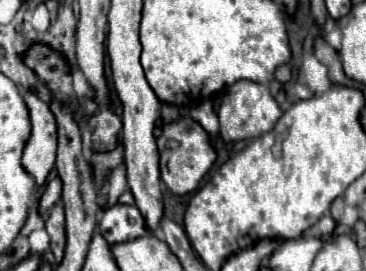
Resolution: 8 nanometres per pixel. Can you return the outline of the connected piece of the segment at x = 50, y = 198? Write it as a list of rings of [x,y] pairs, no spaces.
[[[56,177],[46,185],[46,191],[42,193],[40,203],[38,203],[38,213],[46,215],[54,207],[54,203],[60,199],[60,195],[62,195],[62,181]]]

